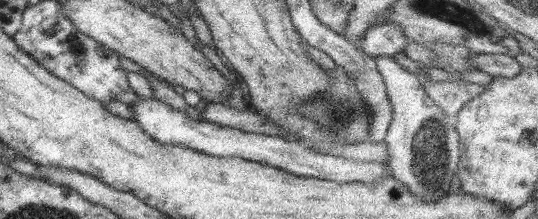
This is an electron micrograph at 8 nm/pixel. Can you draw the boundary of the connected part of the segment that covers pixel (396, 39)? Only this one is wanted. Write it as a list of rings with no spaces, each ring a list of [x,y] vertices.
[[[385,22],[370,27],[366,31],[364,39],[358,41],[356,45],[364,54],[372,58],[380,55],[394,56],[398,52],[403,52],[410,42],[404,33],[400,25]]]

